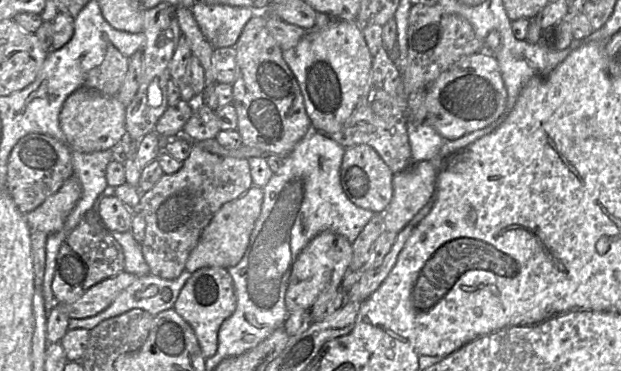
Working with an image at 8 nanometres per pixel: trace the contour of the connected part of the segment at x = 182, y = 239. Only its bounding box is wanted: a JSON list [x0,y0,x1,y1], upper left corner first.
[137,144,252,280]

